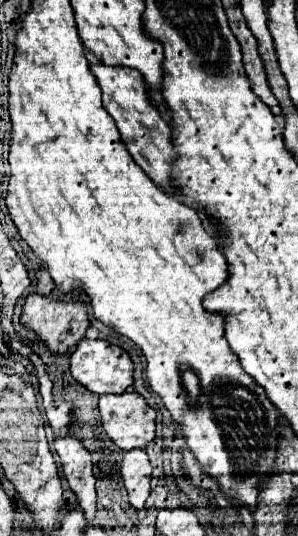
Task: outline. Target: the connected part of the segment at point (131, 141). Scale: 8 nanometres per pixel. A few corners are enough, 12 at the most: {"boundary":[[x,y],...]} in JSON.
{"boundary":[[102,62],[102,88],[134,162],[170,190],[170,126],[142,74]]}

